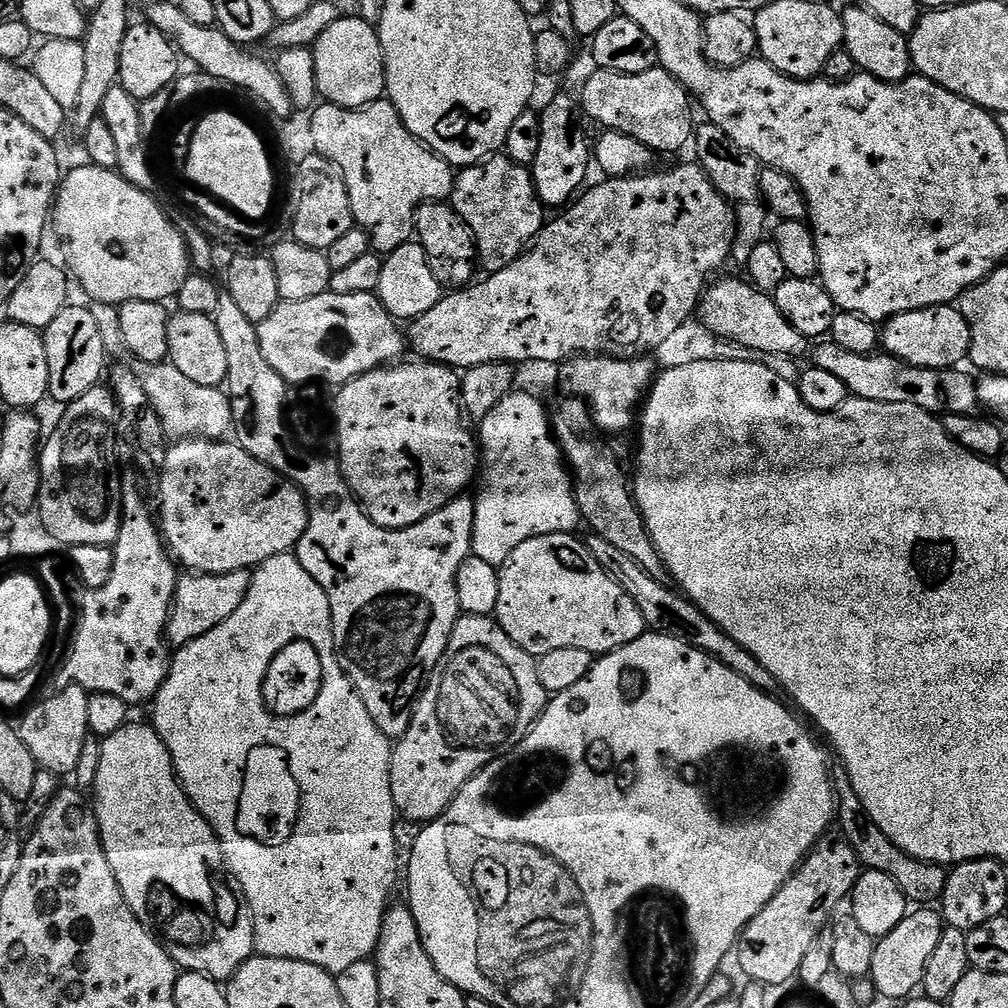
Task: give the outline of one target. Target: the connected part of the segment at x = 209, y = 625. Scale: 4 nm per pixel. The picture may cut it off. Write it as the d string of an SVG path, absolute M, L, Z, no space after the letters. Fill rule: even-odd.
M227 572L226 574L184 574L176 581L176 593L172 599L172 611L168 614L168 624L164 628L167 643L173 649L194 642L194 638L202 638L202 634L210 634L214 626L226 622L250 590L251 575L248 572Z

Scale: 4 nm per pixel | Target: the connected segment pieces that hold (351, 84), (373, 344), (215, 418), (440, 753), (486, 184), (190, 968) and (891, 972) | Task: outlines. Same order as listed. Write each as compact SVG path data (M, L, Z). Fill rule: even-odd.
M341 15L334 26L322 33L312 48L317 93L327 103L340 108L361 108L385 95L384 55L380 34L375 23L360 19L359 15Z
M329 290L318 298L306 298L306 302L286 300L277 304L270 318L258 326L258 346L262 346L262 358L266 358L266 362L270 362L270 366L274 366L274 370L289 385L323 382L325 385L343 386L354 377L372 372L375 368L395 365L403 357L400 355L404 348L406 352L406 336L401 325L385 310L379 295L370 292L334 294Z
M135 361L132 366L136 377L142 382L152 408L159 414L165 435L172 440L203 439L219 440L233 427L232 403L227 391L221 387L201 386L182 374L170 362L145 364Z
M461 615L460 619L456 621L454 630L450 634L448 649L444 651L442 658L438 662L438 666L432 671L432 675L428 677L424 685L424 690L421 692L420 699L416 705L416 713L406 730L406 734L395 741L392 750L390 790L394 794L397 813L403 819L405 816L408 820L420 820L419 822L437 820L447 808L451 807L454 798L460 793L462 786L466 786L466 782L470 782L470 778L474 778L487 764L493 763L497 758L500 758L496 756L510 751L511 748L513 751L513 749L524 741L528 731L536 726L536 720L543 714L544 707L548 705L549 699L550 693L542 686L542 682L538 682L536 660L526 650L519 648L506 634L506 630L502 630L492 616Z
M504 154L489 156L479 164L469 164L467 168L459 169L454 176L450 204L464 220L465 226L472 231L479 267L481 264L485 268L483 271L488 274L502 270L510 266L512 260L518 259L546 223L546 209L536 193L531 171L525 165L515 164Z
M129 722L122 726L122 730L114 730L114 734L103 737L102 763L98 765L98 778L96 779L94 795L96 795L96 800L94 796L94 811L100 827L100 841L104 847L106 862L110 862L110 870L114 870L114 878L118 882L130 910L138 918L138 922L142 922L148 927L149 932L163 941L163 946L170 954L172 961L175 962L177 969L185 972L201 972L217 982L231 980L232 975L256 952L252 912L244 903L243 895L233 887L226 875L224 851L220 849L220 839L214 834L210 822L206 822L204 815L188 801L188 795L184 793L179 780L176 779L176 769L172 766L170 754L151 723L135 724L135 722Z
M920 906L909 911L908 915L902 918L902 922L898 922L898 926L890 930L890 934L877 939L870 973L877 997L885 996L888 1000L904 1002L915 993L912 992L915 988L917 991L923 985L926 962L930 962L938 946L938 938L942 938L945 927L943 915L935 907Z

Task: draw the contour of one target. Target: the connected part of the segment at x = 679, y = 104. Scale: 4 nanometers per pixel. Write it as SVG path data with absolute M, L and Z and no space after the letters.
M657 66L642 74L618 74L603 70L593 73L584 84L584 93L578 96L583 115L587 119L589 116L597 120L601 129L638 138L638 142L656 154L676 152L687 144L689 147L694 136L693 101L687 90L665 68Z

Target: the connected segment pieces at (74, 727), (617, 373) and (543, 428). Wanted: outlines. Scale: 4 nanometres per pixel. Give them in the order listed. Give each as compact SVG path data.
M74 682L67 686L69 688L46 697L41 704L33 703L23 713L24 721L18 724L20 740L26 742L26 750L30 750L37 765L57 774L75 773L78 757L82 754L82 742L86 742L90 734L86 722L86 702L89 693L79 688Z
M577 354L560 364L559 387L565 388L569 397L584 401L591 413L593 425L604 432L624 432L635 425L638 413L652 387L658 368L651 364L648 358L621 358L603 354Z
M513 390L508 396L502 398L500 402L488 414L484 420L478 424L478 444L482 449L482 464L488 469L483 469L482 480L484 476L484 485L480 488L480 493L475 493L476 509L474 510L474 534L472 535L472 555L482 558L482 562L490 562L497 566L503 566L506 558L510 558L510 554L514 554L514 550L518 546L522 546L522 542L527 542L530 538L538 538L542 534L558 534L559 532L575 533L576 527L581 527L580 511L578 510L578 502L576 501L576 491L572 488L572 478L570 469L566 463L566 457L560 450L560 443L556 440L556 435L552 433L552 421L550 419L549 409L544 409L545 401L539 396L531 396Z

